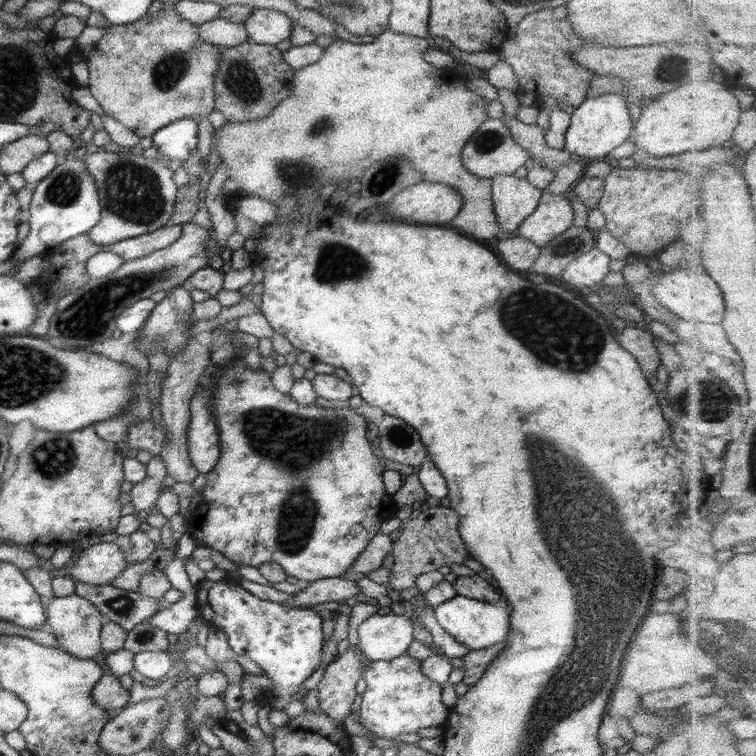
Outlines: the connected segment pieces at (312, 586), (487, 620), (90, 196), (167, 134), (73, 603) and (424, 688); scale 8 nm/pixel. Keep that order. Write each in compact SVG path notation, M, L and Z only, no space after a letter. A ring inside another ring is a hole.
M341 577L322 578L309 582L303 590L291 594L291 607L310 608L310 605L317 603L345 601L355 594L359 594L355 581Z
M456 594L453 598L431 609L437 625L460 645L471 651L505 641L509 633L510 610L504 603L491 604Z
M71 158L56 163L45 178L33 185L32 191L24 218L28 221L29 231L11 254L11 259L15 262L41 255L45 250L77 235L88 234L91 227L99 221L101 206L97 198L97 188L93 176L85 170L82 159Z
M181 118L155 131L151 136L152 147L168 161L183 162L196 148L198 124L195 119Z
M75 594L65 597L53 596L46 612L44 628L53 635L58 648L63 652L71 654L73 658L91 659L101 651L100 633L105 619L91 602Z
M401 655L390 661L369 661L367 669L363 671L362 678L366 683L365 689L361 693L361 702L359 704L359 715L357 721L365 726L369 732L376 738L391 739L399 734L413 734L419 728L437 727L439 724L450 720L451 712L445 711L445 706L441 703L442 685L431 681L425 677L421 671L420 660L411 657L411 655Z

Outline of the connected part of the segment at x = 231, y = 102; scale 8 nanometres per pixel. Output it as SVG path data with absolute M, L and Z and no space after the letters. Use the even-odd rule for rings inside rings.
M246 41L238 46L227 49L221 48L219 59L220 62L213 82L213 106L214 110L223 114L227 123L263 119L263 117L267 117L271 113L277 103L283 101L287 94L290 93L294 70L281 59L281 53L273 46Z

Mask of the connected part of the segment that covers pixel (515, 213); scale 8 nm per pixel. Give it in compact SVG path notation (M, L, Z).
M495 175L490 181L493 213L499 223L498 236L515 235L519 223L539 204L543 190L513 175Z

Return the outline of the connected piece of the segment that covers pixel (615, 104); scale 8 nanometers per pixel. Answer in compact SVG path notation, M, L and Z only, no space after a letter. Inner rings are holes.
M609 93L585 99L569 117L570 122L564 132L564 150L575 159L604 157L631 136L633 124L623 94Z

